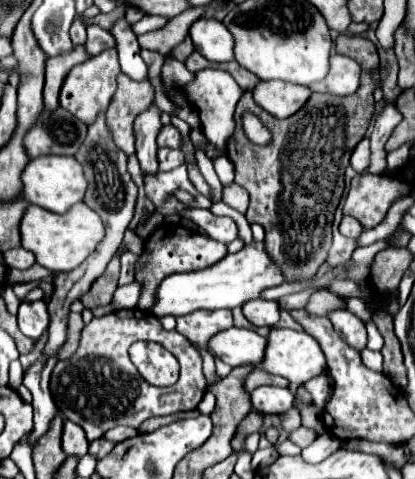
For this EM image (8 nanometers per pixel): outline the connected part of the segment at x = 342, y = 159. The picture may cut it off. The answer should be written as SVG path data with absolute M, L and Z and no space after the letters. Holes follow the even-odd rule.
M341 34L337 38L337 52L345 54L353 60L357 60L363 68L361 88L353 96L329 96L329 94L313 94L309 102L289 120L277 120L269 112L265 112L261 106L255 104L251 92L243 92L237 110L235 110L235 134L231 136L227 144L227 156L235 164L235 182L243 186L249 192L249 208L247 208L247 220L257 222L265 228L265 248L271 252L271 256L281 266L287 282L307 280L317 274L317 268L327 260L327 252L331 246L331 222L335 208L343 194L343 174L349 164L351 152L357 146L357 142L365 136L365 130L369 126L369 118L375 114L375 100L373 100L373 80L369 76L369 70L379 68L379 54L373 42L361 36L349 36ZM243 112L255 114L271 132L271 144L259 146L253 144L241 126Z

